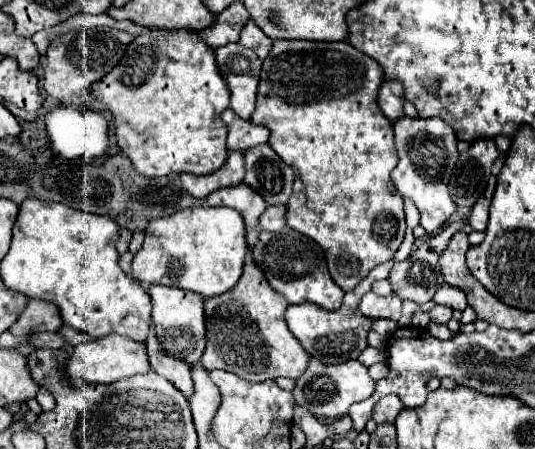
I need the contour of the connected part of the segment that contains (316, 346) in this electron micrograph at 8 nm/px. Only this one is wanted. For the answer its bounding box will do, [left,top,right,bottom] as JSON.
[286,262,392,364]

